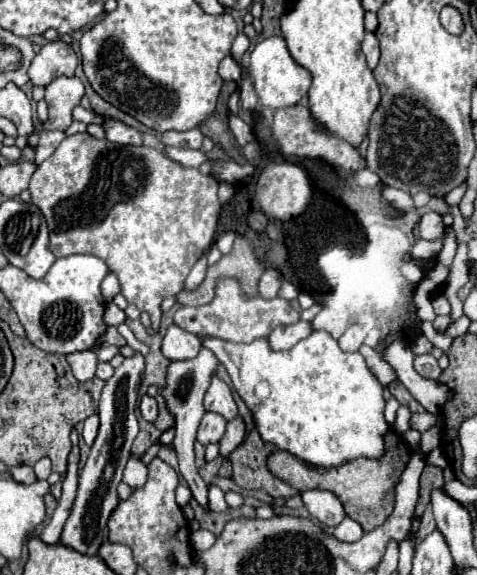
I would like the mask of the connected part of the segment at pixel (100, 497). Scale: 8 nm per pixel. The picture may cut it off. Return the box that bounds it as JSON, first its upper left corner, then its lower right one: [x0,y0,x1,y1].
[60,353,144,555]

